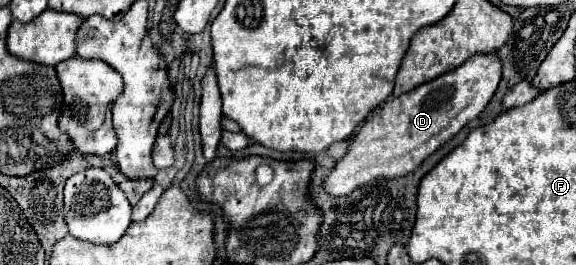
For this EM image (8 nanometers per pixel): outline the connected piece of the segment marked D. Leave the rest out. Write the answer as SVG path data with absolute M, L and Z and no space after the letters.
M476 54L452 72L446 72L382 106L380 112L370 114L348 152L326 178L324 188L332 196L348 196L354 188L370 184L376 178L398 178L414 172L440 144L458 134L470 120L492 100L502 78L500 58L490 54Z

